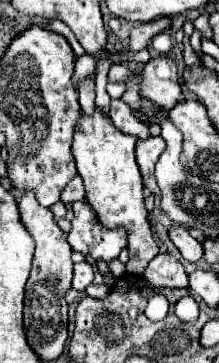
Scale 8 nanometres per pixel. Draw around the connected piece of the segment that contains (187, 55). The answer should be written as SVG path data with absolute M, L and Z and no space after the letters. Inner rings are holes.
M184 36L183 38L184 50L183 58L187 67L192 67L194 65L202 65L201 60L197 57L193 48L190 45L189 37Z

